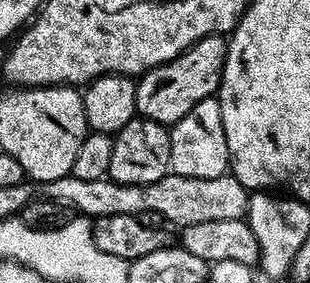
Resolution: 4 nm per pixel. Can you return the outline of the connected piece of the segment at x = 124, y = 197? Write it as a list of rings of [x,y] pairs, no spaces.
[[[228,172],[221,176],[213,176],[213,180],[197,180],[196,178],[186,178],[170,173],[161,180],[153,184],[117,184],[110,178],[101,180],[77,180],[73,177],[53,180],[42,183],[42,197],[52,202],[59,202],[63,206],[71,207],[72,211],[86,216],[92,220],[104,218],[105,216],[117,216],[118,214],[133,214],[138,216],[143,212],[159,212],[164,223],[176,222],[179,228],[202,224],[205,220],[237,220],[243,218],[247,212],[249,192],[235,178],[234,174]]]

